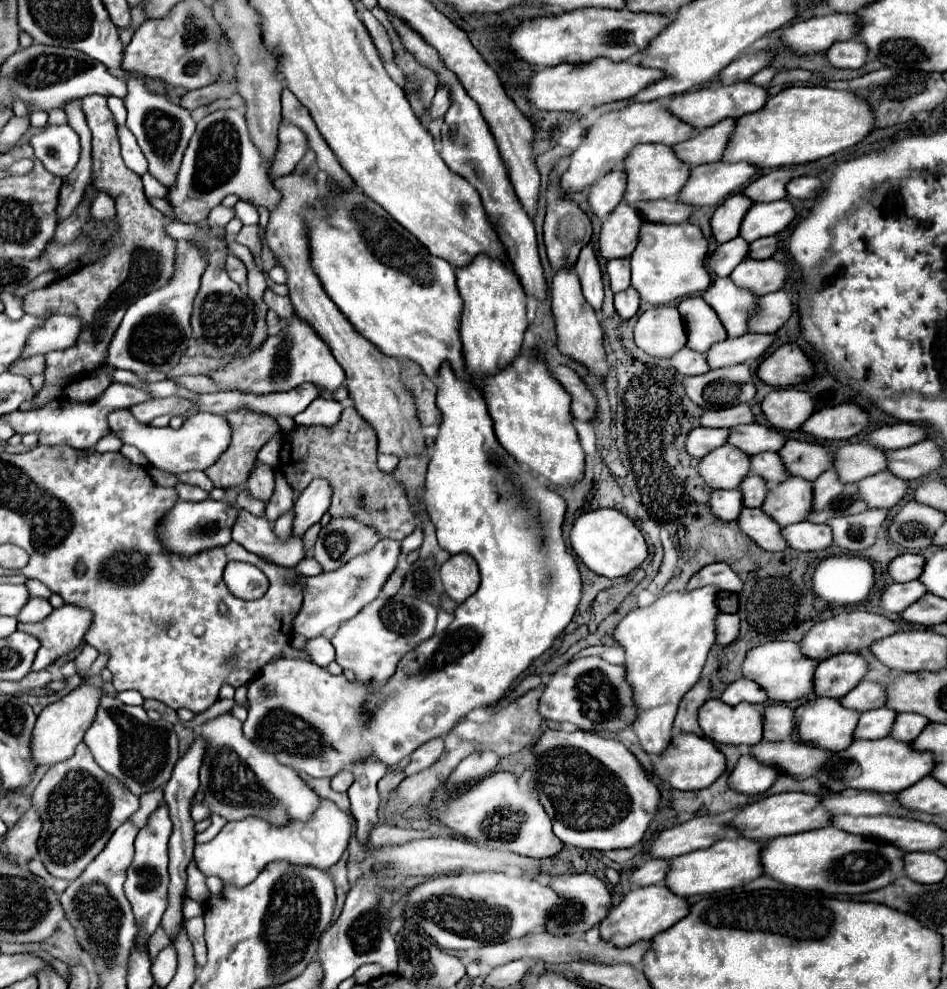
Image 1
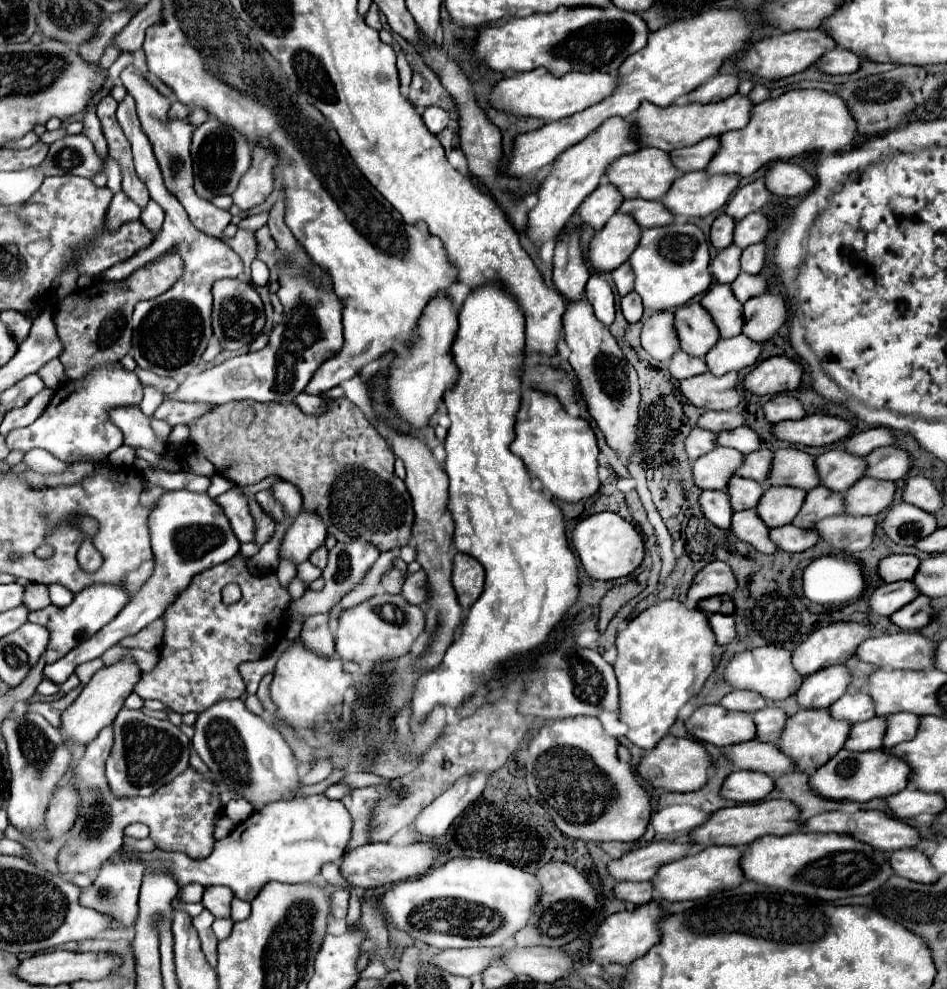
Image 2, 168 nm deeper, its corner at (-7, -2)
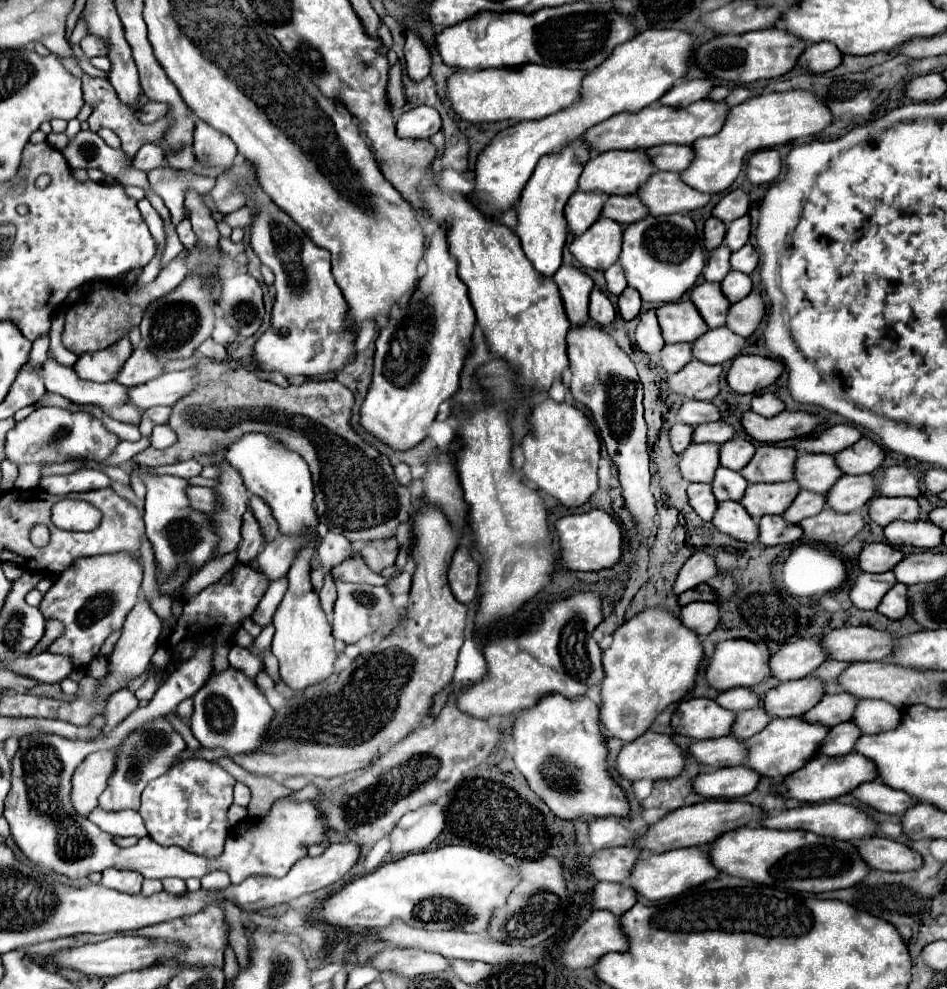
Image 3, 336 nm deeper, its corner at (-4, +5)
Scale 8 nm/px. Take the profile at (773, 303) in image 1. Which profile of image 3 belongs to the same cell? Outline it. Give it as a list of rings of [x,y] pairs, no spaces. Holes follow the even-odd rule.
[[[750,292],[746,298],[730,306],[726,326],[732,332],[748,338],[760,326],[764,314],[766,314],[766,304],[762,296],[758,292]]]

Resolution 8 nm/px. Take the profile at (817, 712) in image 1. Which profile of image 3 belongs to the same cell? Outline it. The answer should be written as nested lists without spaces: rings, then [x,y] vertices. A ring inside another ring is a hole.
[[[804,716],[774,718],[772,724],[768,724],[768,728],[764,728],[762,732],[758,732],[748,740],[748,766],[752,766],[760,776],[770,776],[770,778],[788,776],[816,756],[828,732],[830,726],[808,722],[804,720]]]

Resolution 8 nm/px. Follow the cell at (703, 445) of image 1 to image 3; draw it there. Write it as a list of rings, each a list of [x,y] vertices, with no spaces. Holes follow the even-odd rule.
[[[674,424],[670,430],[670,442],[672,442],[672,450],[674,452],[684,452],[690,444],[692,444],[692,432],[694,426],[688,424]]]

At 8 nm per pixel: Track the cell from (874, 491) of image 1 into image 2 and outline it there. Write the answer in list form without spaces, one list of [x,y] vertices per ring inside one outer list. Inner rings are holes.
[[[863,477],[855,487],[849,487],[843,495],[849,515],[877,515],[887,509],[895,495],[895,483]]]

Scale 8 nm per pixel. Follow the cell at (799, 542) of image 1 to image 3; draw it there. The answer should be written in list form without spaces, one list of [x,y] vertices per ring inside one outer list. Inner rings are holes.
[[[764,516],[758,520],[758,528],[760,528],[760,542],[766,546],[796,544],[804,536],[798,524],[786,522],[782,516]]]

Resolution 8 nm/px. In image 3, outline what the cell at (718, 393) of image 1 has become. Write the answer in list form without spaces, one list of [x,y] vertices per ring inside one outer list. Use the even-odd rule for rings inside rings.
[[[700,360],[688,362],[680,372],[668,376],[672,392],[696,400],[714,400],[720,392],[722,366],[710,366]]]

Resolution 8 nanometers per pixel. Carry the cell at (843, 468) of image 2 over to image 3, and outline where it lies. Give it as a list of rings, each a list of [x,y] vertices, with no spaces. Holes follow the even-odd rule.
[[[806,452],[796,460],[796,480],[802,488],[826,494],[844,472],[838,468],[832,454]]]

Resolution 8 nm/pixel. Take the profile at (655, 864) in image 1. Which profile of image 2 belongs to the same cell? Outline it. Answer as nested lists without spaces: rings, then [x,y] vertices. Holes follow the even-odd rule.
[[[651,881],[643,883],[617,883],[613,889],[613,897],[621,903],[633,903],[633,905],[645,905],[651,901]]]

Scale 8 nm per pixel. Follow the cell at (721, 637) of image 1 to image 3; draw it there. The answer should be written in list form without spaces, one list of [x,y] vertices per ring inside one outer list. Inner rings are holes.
[[[692,602],[688,606],[682,606],[680,618],[684,626],[692,628],[700,636],[706,636],[718,626],[720,610],[716,604],[710,604],[710,602]]]

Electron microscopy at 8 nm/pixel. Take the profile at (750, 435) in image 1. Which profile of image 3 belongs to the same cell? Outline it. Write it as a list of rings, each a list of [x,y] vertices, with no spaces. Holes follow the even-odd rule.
[[[718,420],[718,422],[706,422],[696,426],[694,430],[694,442],[716,442],[716,444],[724,444],[728,440],[734,438],[734,426]]]

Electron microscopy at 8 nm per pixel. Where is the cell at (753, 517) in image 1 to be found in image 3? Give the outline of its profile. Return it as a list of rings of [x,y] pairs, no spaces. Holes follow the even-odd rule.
[[[720,502],[718,510],[712,518],[712,524],[742,542],[756,542],[758,540],[758,524],[756,520],[746,512],[746,508],[740,502]]]

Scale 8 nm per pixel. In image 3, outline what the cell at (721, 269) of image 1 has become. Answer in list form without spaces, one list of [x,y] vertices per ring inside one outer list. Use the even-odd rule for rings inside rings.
[[[726,244],[712,250],[712,254],[704,266],[704,278],[710,282],[722,282],[724,276],[730,272],[730,262],[728,262],[730,254],[732,254],[732,250]]]

